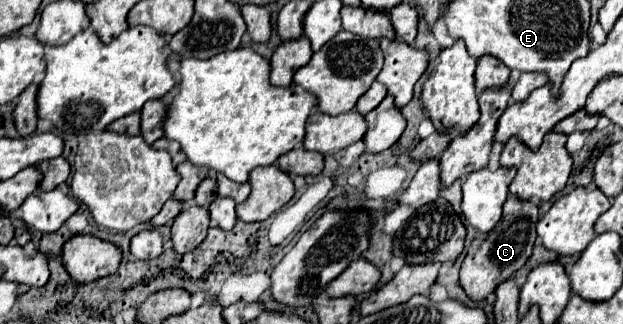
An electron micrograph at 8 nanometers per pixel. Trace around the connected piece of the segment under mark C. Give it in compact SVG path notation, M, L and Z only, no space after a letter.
M508 198L498 228L488 232L484 242L480 242L480 238L472 240L460 268L460 286L470 300L486 300L502 282L510 280L526 264L526 260L532 256L532 248L536 242L536 222L538 208L534 202L520 202L516 198Z

